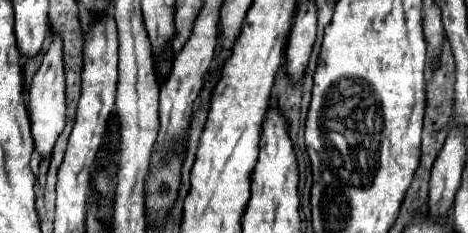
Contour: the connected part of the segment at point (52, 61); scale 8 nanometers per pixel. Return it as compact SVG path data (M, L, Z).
M50 33L50 47L44 53L42 67L36 71L30 83L28 115L32 123L32 135L36 141L36 151L42 161L48 161L54 149L54 143L64 129L66 121L66 103L64 103L64 61L62 61L62 39L56 33Z

